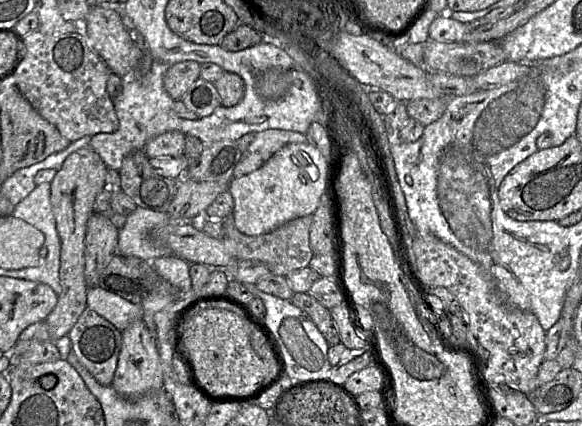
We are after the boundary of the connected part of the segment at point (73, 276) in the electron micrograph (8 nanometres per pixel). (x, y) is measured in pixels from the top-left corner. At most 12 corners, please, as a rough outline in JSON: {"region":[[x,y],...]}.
{"region":[[72,152],[50,182],[61,241],[50,341],[87,308],[87,223],[107,186],[101,157]]}

